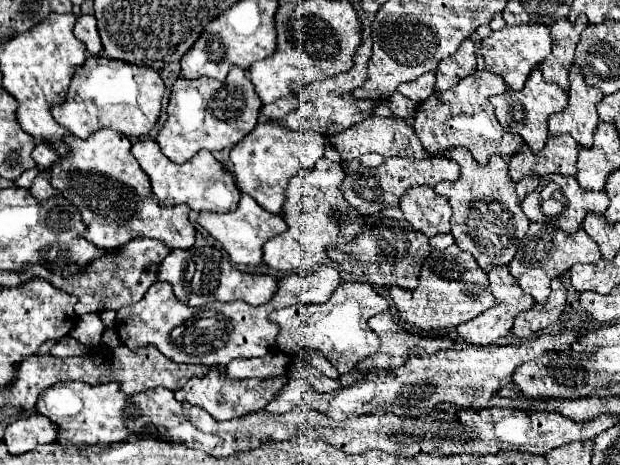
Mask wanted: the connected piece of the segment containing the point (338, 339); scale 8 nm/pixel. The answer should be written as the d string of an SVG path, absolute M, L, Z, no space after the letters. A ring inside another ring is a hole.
M344 281L342 285L338 285L338 289L332 293L332 297L326 303L284 307L274 311L270 319L280 325L280 333L276 339L278 349L282 351L318 349L330 359L330 363L340 373L348 373L362 359L366 359L368 355L380 349L380 341L376 333L370 329L368 319L388 309L390 309L388 299L380 295L372 285L360 281Z

